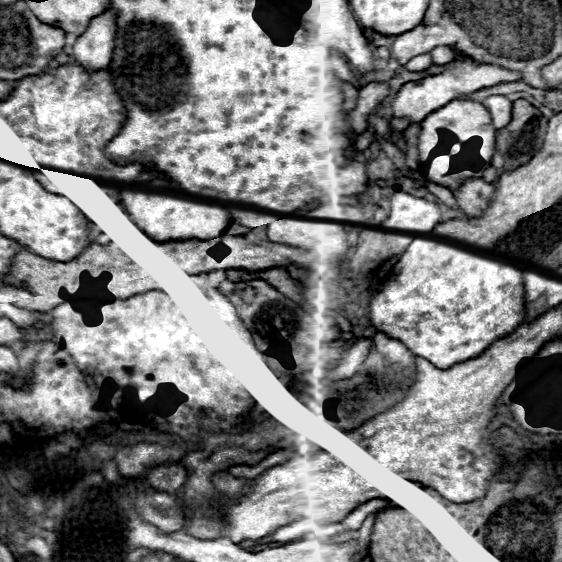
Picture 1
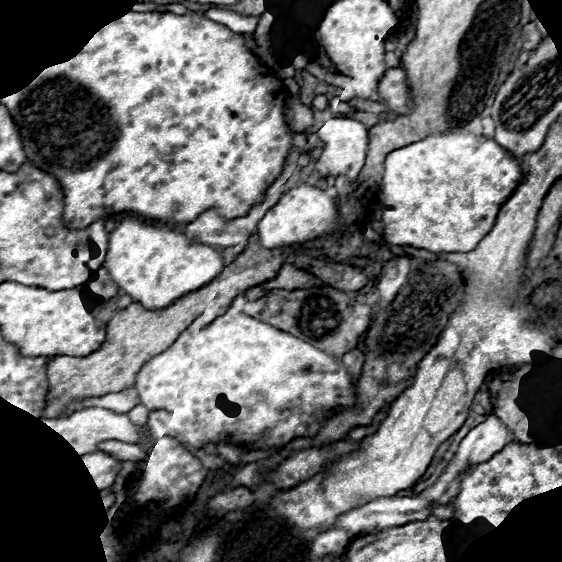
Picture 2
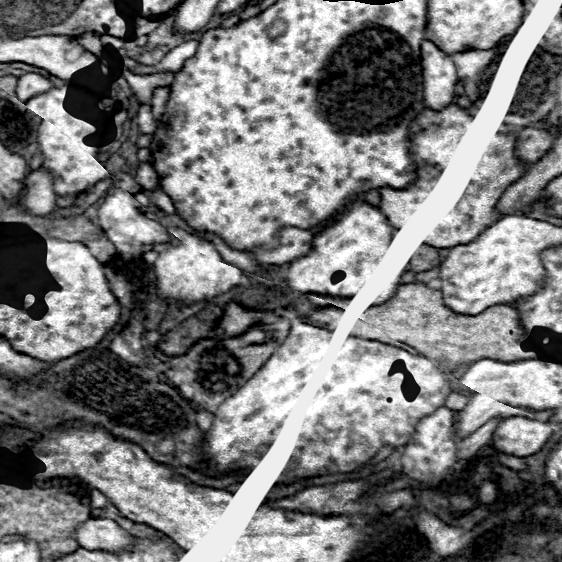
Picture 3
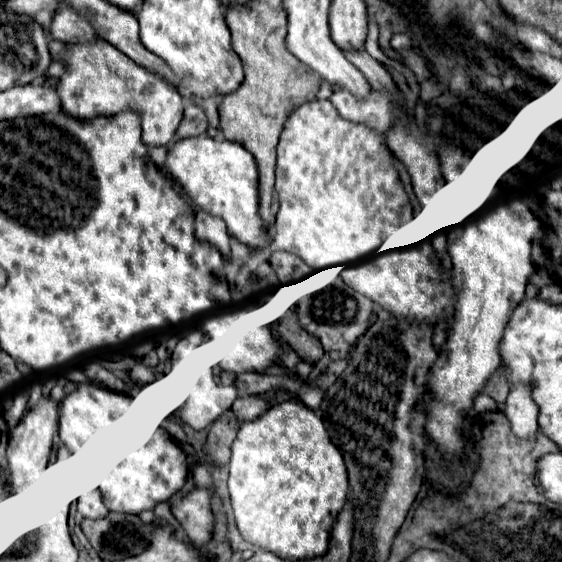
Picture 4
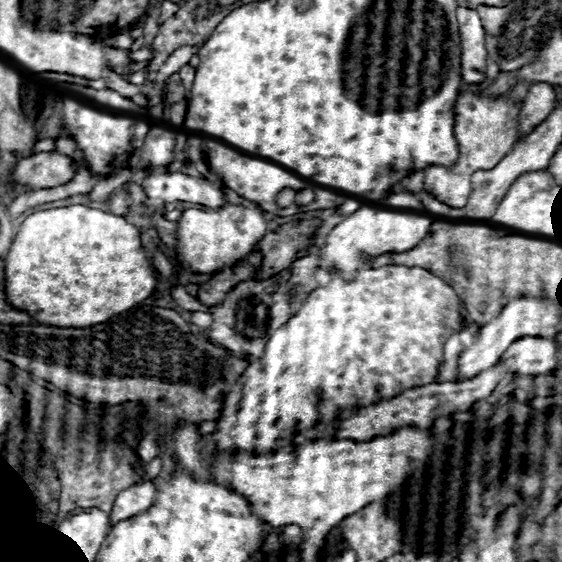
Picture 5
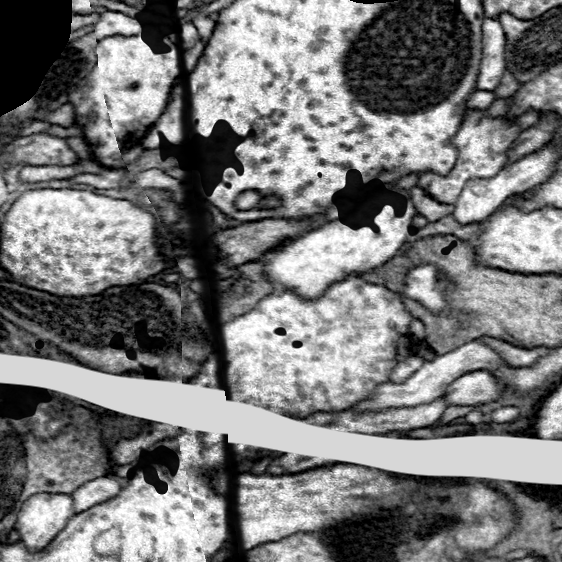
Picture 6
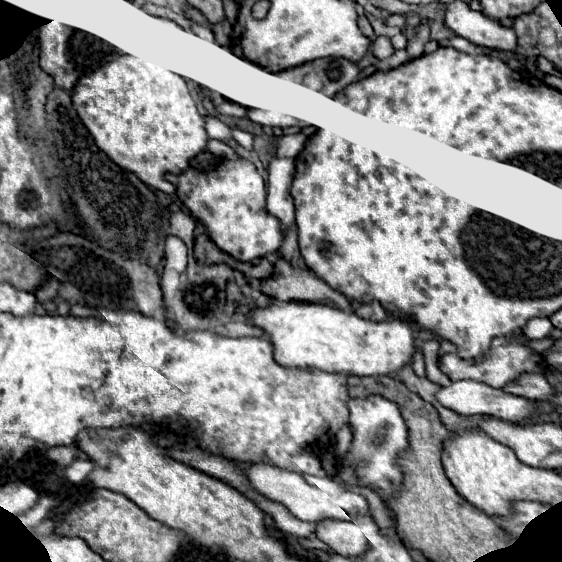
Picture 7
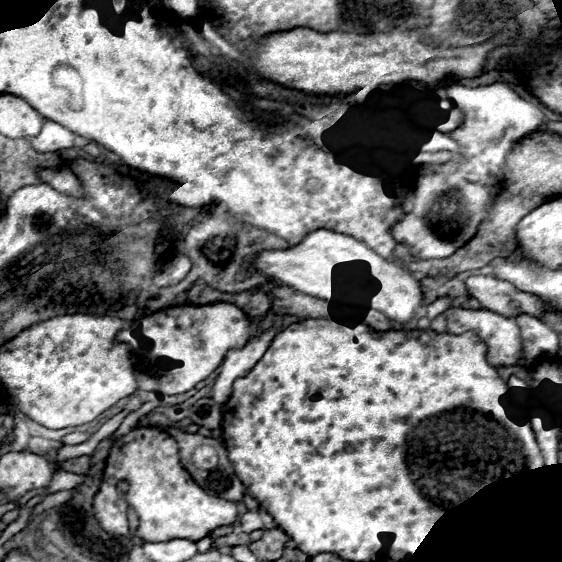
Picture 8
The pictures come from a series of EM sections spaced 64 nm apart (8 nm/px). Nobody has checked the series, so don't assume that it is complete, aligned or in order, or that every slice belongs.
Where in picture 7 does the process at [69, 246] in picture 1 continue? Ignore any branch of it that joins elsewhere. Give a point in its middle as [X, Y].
[487, 475]

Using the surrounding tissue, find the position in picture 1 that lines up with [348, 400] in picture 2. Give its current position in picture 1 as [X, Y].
[245, 436]

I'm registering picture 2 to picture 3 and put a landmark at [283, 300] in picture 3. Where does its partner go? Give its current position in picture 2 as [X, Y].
[235, 282]

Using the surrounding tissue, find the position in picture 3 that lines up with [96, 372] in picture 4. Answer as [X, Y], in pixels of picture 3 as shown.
[122, 131]

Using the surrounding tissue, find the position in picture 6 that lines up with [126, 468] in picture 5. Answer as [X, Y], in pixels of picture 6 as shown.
[98, 465]

